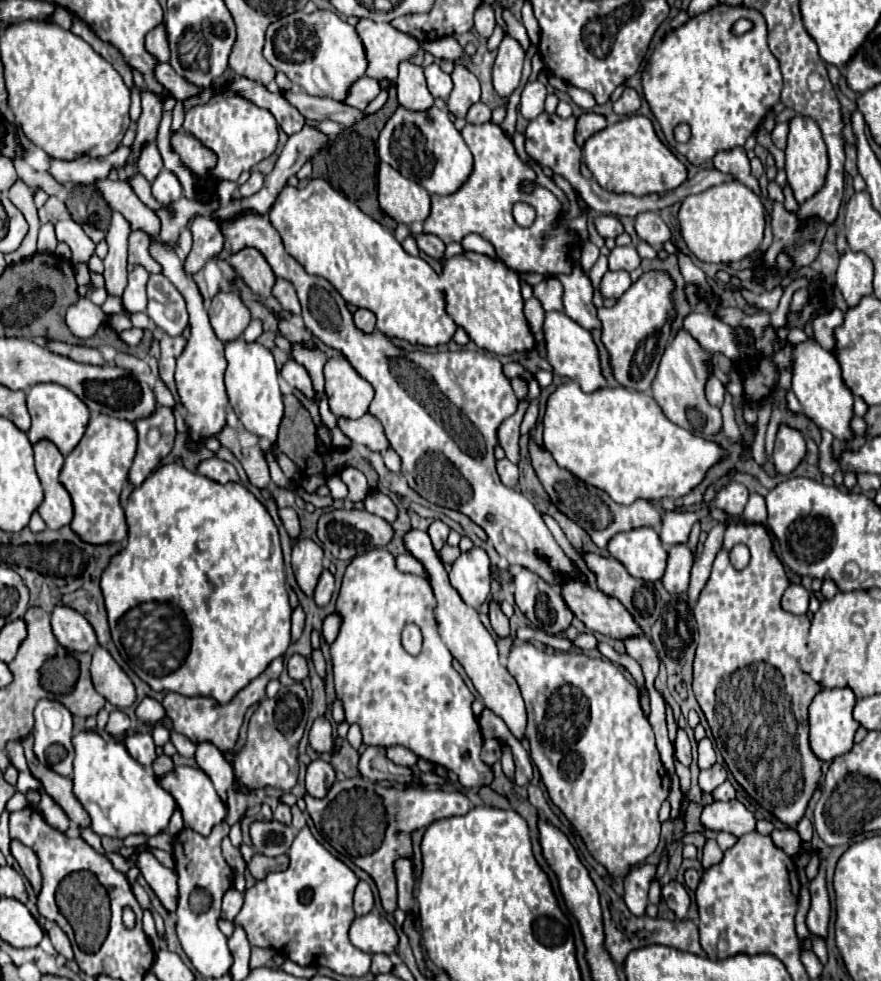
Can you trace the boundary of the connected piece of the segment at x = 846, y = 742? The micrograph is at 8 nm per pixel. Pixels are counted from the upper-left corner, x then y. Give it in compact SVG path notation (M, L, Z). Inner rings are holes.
M840 688L840 690L820 690L812 704L810 704L810 748L816 754L818 760L822 762L832 762L836 756L846 754L852 748L854 734L858 730L858 722L852 718L852 708L856 704L854 692L850 688Z

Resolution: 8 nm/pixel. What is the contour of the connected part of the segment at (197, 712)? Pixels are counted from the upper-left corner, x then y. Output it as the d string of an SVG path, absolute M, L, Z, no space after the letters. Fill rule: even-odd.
M282 658L274 660L266 672L262 672L262 676L258 676L256 680L252 680L230 704L226 706L220 706L216 704L214 700L210 698L186 698L186 696L178 696L178 694L172 694L168 692L166 698L162 700L162 706L166 710L166 716L172 720L174 724L174 730L184 734L186 738L190 738L194 744L202 744L202 742L212 742L222 754L228 754L234 750L236 742L238 742L238 734L240 734L240 728L244 724L244 716L248 712L248 708L252 704L258 704L266 698L266 684L272 680L272 678L278 678L282 672Z

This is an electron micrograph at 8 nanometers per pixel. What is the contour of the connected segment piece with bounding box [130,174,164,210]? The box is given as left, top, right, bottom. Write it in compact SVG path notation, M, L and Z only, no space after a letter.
M134 174L132 180L130 180L130 184L132 184L134 192L138 194L138 198L140 198L148 208L152 208L152 210L160 210L160 208L164 208L164 206L160 206L160 204L154 200L154 196L152 196L152 192L150 192L150 182L148 182L144 176Z

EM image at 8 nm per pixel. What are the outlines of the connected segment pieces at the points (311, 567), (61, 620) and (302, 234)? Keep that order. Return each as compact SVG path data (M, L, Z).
M310 538L296 542L292 548L292 570L300 590L312 598L322 574L322 548Z
M56 606L52 612L52 632L66 652L90 652L98 646L90 622L72 608Z
M314 178L308 182L308 186L304 186L304 190L286 186L274 202L268 218L280 232L288 254L294 256L308 274L326 278L348 304L372 310L378 320L376 328L388 338L406 340L412 346L420 344L432 348L452 340L458 326L454 320L450 320L450 316L446 316L438 274L422 258L406 254L390 230L366 216L354 202L350 202L342 192L334 190L326 180Z

